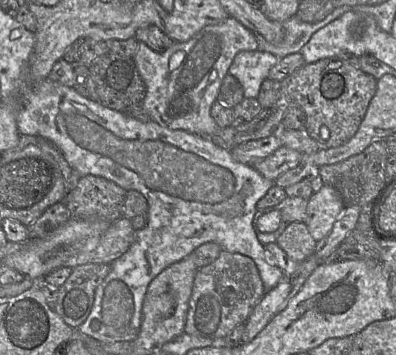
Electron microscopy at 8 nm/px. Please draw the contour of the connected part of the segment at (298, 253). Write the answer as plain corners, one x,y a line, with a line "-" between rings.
292,222
276,243
291,259
299,263
314,253
317,241
311,236
304,222

